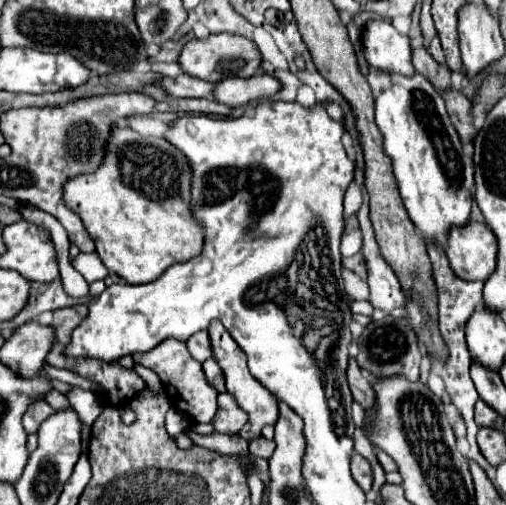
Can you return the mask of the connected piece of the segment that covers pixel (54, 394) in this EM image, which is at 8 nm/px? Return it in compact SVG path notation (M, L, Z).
M51 391L51 393L47 393L45 399L49 401L49 405L51 405L55 411L59 411L59 409L67 409L67 407L69 407L69 399L67 399L65 395L61 395L59 391Z

